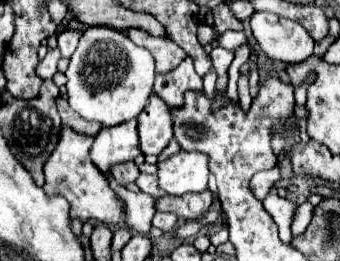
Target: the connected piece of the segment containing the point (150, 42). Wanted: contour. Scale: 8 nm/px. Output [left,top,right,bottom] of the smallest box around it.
[127,28,187,72]

